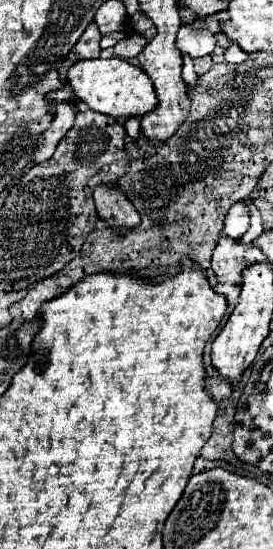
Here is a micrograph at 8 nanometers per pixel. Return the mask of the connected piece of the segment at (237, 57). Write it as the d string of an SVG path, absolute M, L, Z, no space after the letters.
M234 42L224 50L224 60L232 62L232 64L238 64L238 62L242 62L246 58L248 58L248 54L242 52L242 48L238 48L238 44L234 44Z

